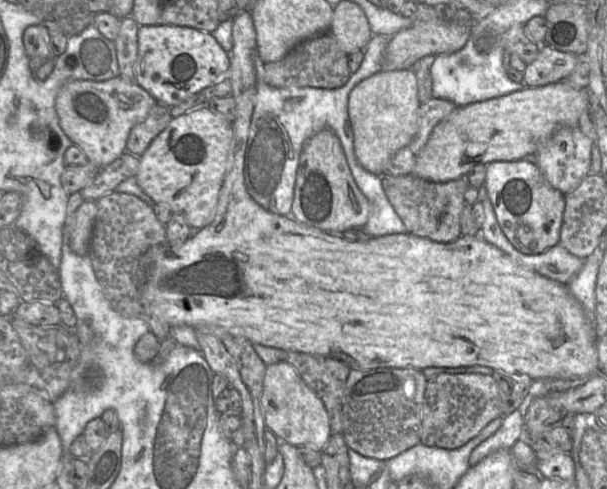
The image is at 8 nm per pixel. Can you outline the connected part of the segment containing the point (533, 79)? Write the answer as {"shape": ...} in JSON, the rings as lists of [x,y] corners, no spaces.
{"shape":[[[542,44],[536,58],[523,71],[526,87],[539,87],[566,80],[573,71],[578,56]]]}

